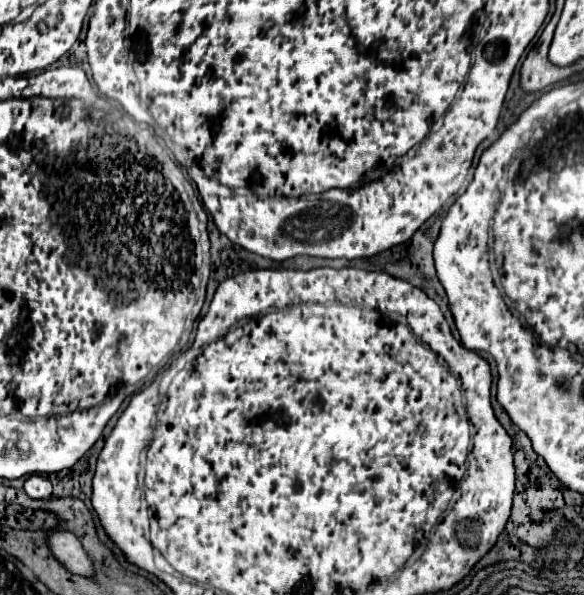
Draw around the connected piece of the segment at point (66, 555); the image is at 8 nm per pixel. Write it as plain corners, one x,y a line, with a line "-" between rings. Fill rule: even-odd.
56,529
48,535
48,549
50,553
56,557
56,561
60,561
66,571
82,575
82,577
94,577
94,567
92,561
88,557
88,553
84,551
80,539
64,529

